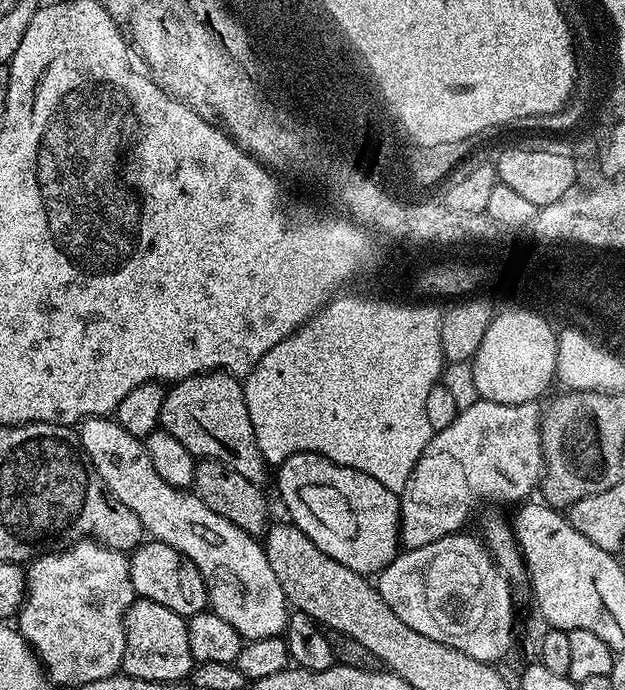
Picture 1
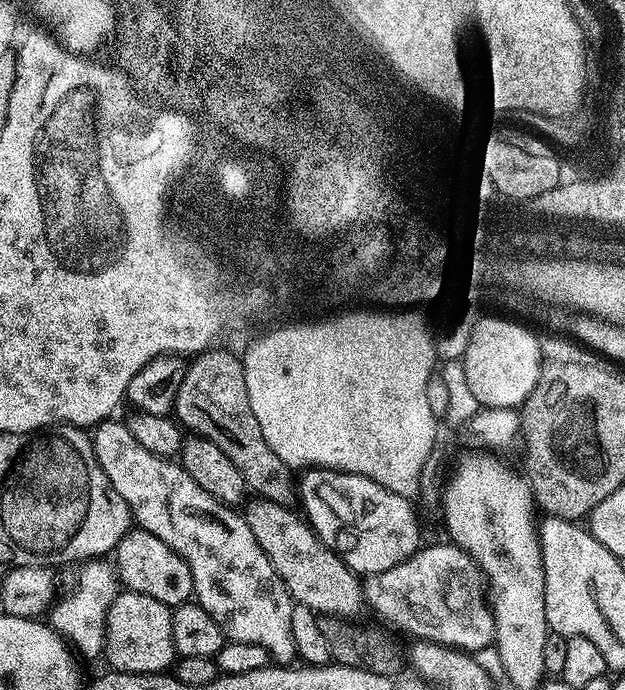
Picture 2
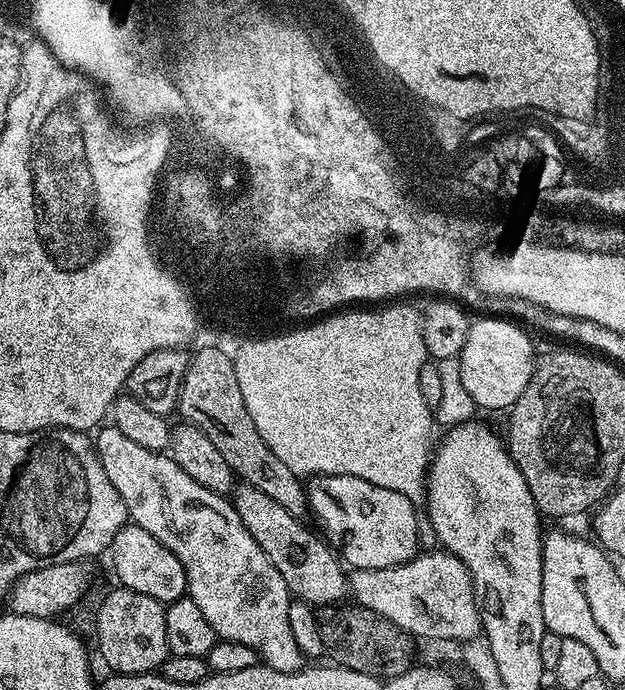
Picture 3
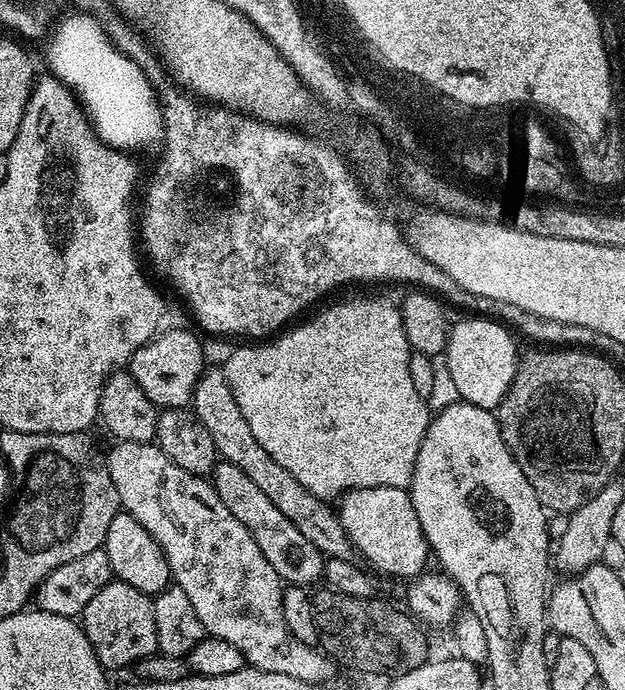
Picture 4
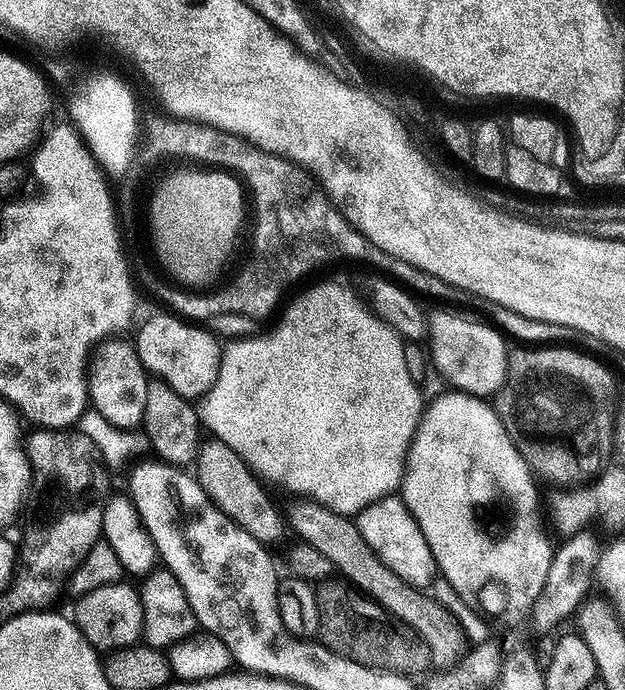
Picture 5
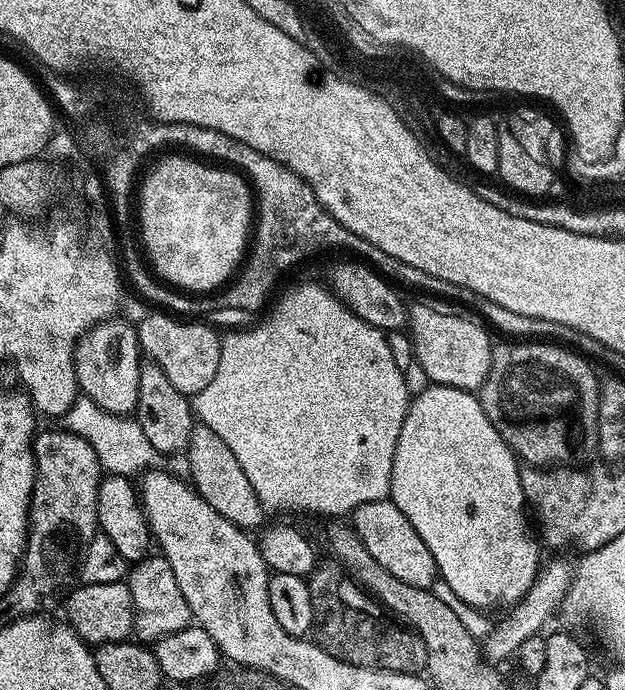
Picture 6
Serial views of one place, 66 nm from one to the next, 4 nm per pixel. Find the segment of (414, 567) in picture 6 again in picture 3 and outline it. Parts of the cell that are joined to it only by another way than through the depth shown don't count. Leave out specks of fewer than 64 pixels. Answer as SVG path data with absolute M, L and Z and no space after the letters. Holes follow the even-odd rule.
M320 475L307 481L306 491L311 515L313 517L316 515L320 519L320 524L324 527L325 532L323 535L330 541L331 547L342 557L345 565L352 568L389 568L404 564L417 555L418 549L421 547L421 545L419 546L420 528L416 525L417 505L410 498L406 498L394 490L374 486L374 482L366 482L362 478L353 476Z

